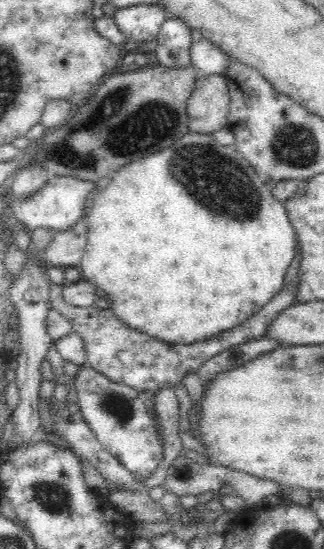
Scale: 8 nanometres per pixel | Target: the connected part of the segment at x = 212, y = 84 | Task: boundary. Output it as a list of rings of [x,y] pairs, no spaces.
[[[199,75],[187,101],[190,132],[211,135],[227,129],[231,95],[222,75]]]

